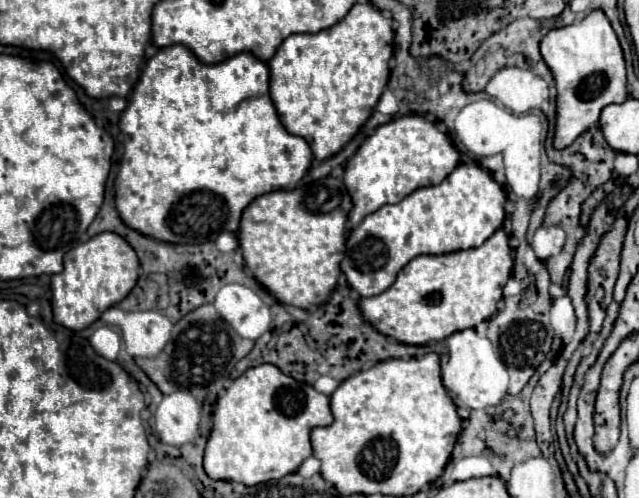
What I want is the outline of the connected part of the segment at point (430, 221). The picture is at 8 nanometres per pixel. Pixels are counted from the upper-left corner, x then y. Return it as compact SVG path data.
M460 164L446 180L442 180L436 186L418 188L412 194L408 194L402 202L392 206L382 206L374 214L368 214L358 228L354 228L346 242L346 256L342 260L342 272L348 278L348 284L352 290L356 290L362 298L364 296L376 296L382 294L386 288L390 288L398 276L398 272L416 256L422 254L450 254L466 248L476 248L484 240L488 240L504 222L506 218L506 190L502 184L498 184L492 174L482 168L480 164Z

